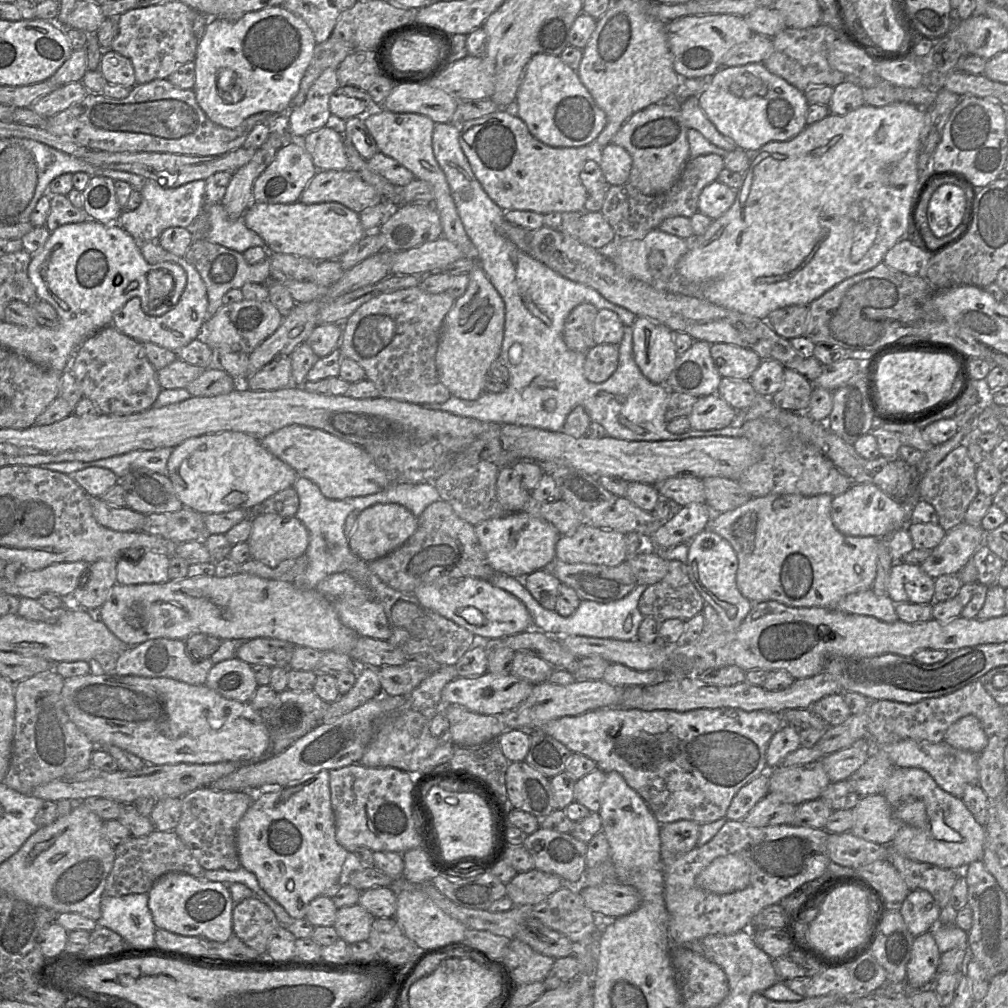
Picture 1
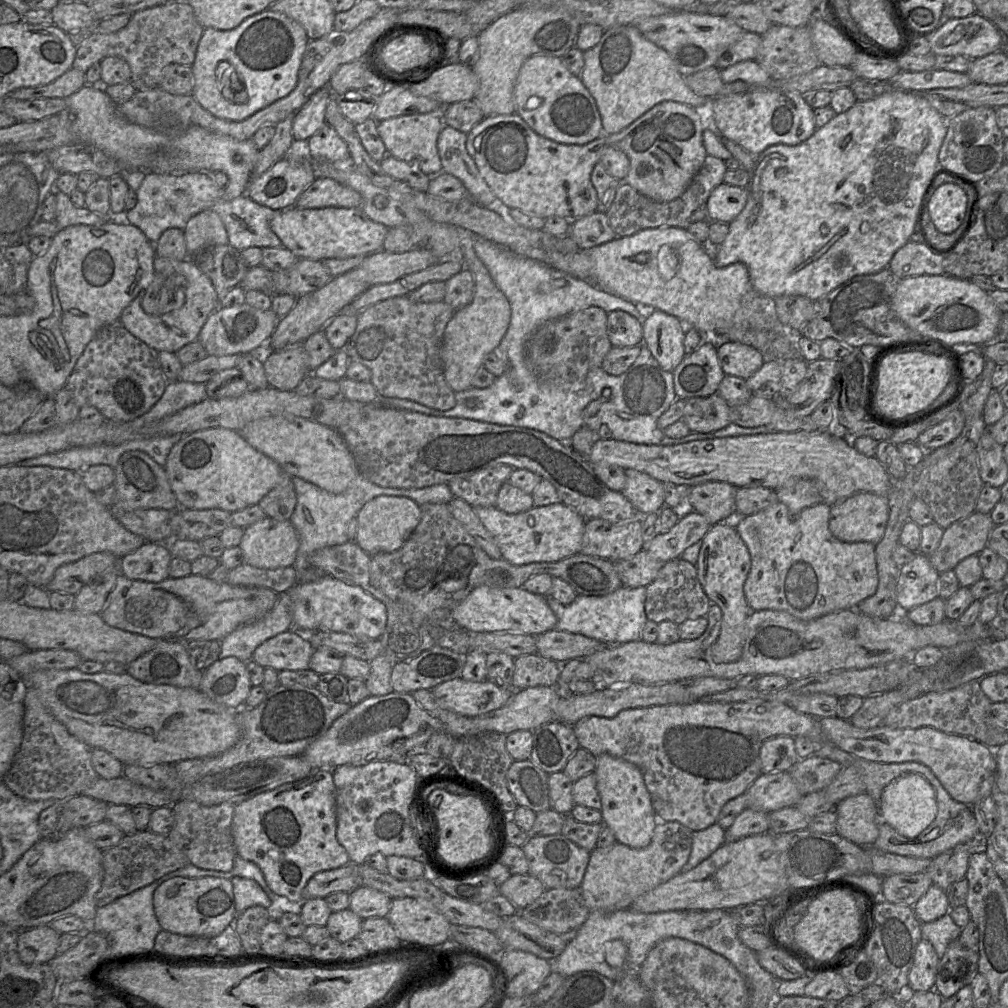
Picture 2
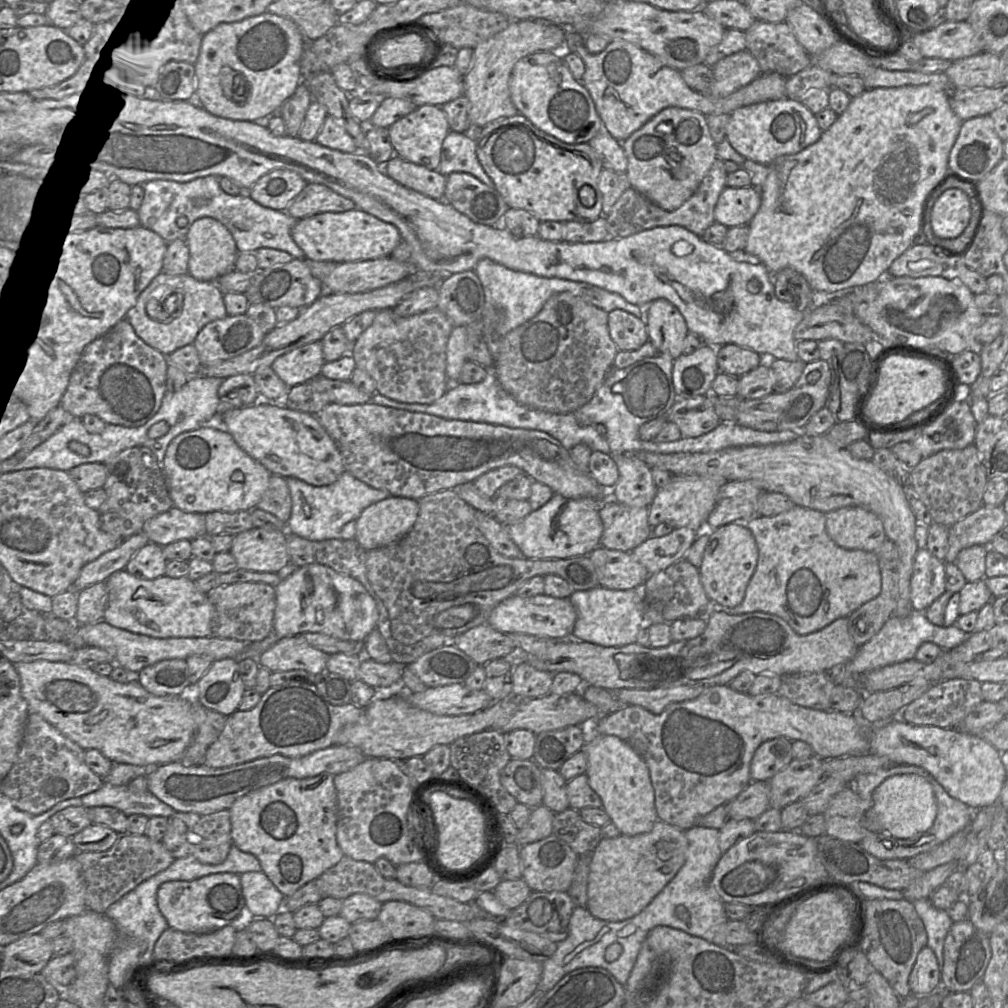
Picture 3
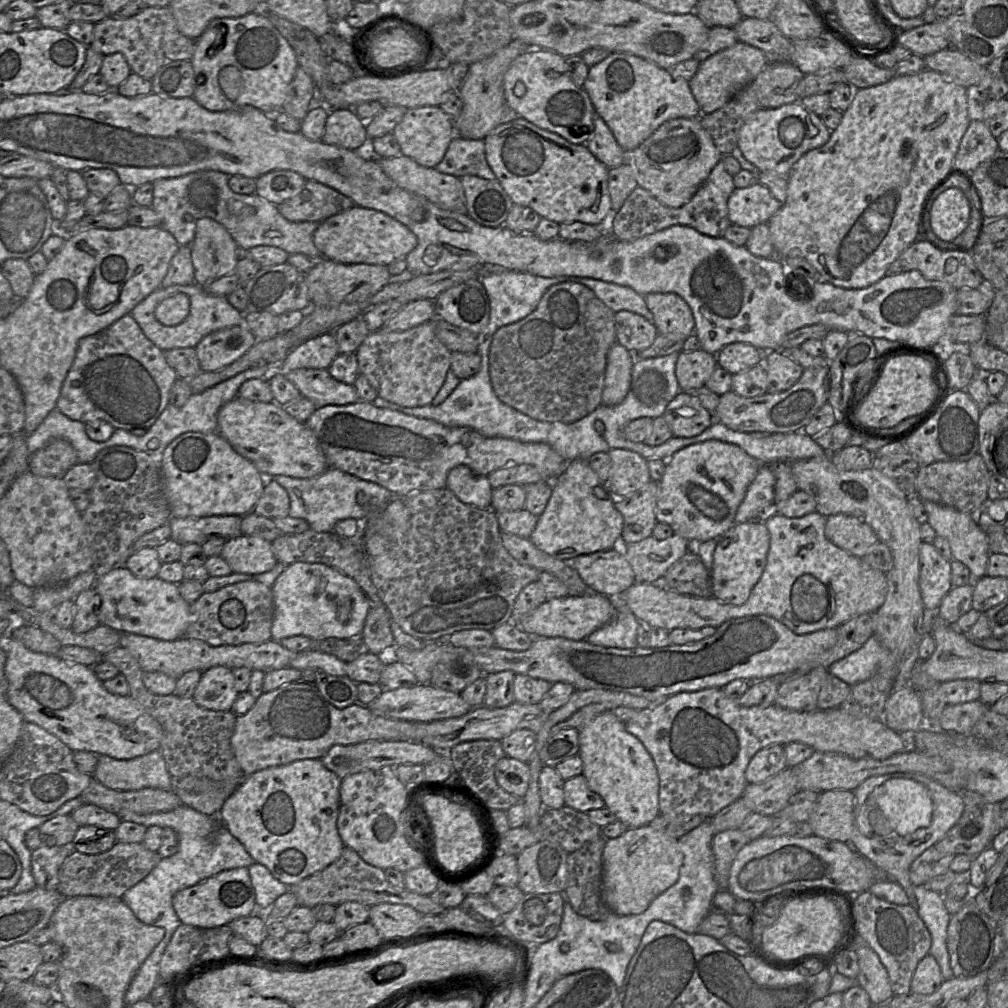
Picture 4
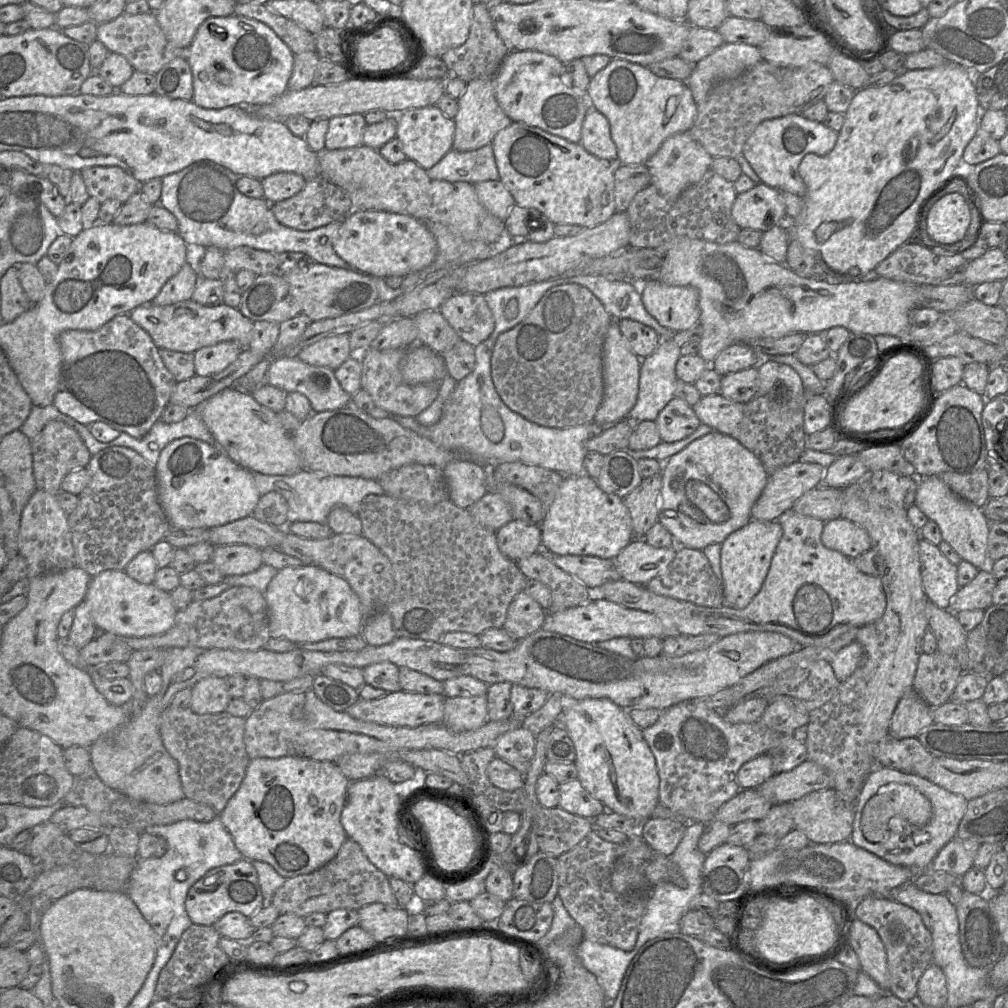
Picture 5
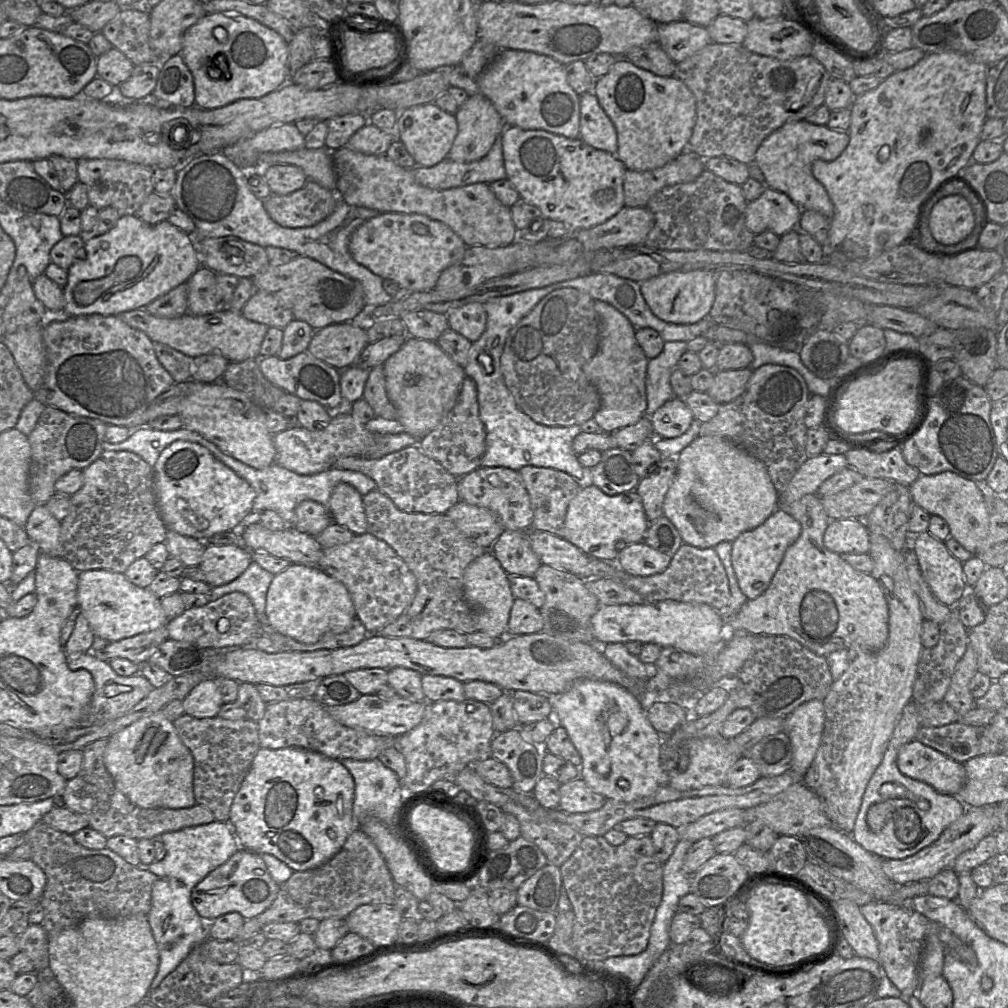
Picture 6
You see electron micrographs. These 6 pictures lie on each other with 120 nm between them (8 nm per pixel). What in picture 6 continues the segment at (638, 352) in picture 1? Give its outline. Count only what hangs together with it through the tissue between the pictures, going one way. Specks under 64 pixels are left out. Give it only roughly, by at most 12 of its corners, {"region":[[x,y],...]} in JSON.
{"region":[[674,271],[641,283],[652,313],[674,324],[708,317],[716,273]]}

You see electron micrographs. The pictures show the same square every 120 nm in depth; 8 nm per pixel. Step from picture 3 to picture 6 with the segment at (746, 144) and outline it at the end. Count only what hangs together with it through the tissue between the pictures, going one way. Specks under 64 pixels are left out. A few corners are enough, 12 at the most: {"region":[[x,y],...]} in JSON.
{"region":[[786,122],[754,162],[766,187],[830,219],[812,163],[835,160],[848,131]]}

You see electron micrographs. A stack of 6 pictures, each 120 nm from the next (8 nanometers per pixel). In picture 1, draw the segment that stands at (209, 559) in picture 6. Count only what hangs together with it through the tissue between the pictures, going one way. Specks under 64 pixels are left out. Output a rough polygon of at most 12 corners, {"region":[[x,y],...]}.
{"region":[[256,513],[252,559],[276,567],[305,554],[295,515]]}

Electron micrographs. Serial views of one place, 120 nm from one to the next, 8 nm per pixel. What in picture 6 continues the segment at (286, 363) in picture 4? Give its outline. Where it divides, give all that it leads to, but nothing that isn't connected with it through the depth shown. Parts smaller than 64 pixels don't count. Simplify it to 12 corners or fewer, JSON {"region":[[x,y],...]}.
{"region":[[365,324],[315,330],[307,351],[342,371],[367,345]]}

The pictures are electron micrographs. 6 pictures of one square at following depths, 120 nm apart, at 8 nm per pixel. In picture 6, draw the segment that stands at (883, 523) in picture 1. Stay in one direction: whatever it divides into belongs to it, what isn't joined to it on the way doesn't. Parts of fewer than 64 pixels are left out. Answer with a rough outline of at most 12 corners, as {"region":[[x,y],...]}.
{"region":[[831,520],[823,543],[837,554],[866,554],[864,520]]}

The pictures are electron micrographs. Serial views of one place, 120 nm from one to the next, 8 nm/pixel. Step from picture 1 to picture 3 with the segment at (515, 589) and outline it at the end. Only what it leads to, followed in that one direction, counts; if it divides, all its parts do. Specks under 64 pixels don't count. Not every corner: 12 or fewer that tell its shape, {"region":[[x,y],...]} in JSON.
{"region":[[597,587],[568,598],[572,638],[604,647],[637,641],[641,589]]}

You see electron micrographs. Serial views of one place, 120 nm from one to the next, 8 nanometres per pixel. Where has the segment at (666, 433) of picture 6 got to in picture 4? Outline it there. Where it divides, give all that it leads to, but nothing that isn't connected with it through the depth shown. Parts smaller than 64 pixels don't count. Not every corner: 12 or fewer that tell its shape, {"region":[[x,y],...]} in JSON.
{"region":[[680,391],[662,417],[674,437],[694,437],[715,420]]}

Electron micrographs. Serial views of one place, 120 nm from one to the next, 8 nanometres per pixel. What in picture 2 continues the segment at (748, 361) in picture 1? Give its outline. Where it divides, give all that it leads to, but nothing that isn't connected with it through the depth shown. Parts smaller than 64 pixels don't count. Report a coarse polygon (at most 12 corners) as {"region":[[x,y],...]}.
{"region":[[721,342],[724,374],[744,380],[767,360],[757,349]]}

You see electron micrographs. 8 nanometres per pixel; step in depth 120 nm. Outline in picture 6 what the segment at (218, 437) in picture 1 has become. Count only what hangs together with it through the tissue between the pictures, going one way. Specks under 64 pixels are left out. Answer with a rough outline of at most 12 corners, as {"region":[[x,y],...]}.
{"region":[[178,440],[154,466],[168,530],[238,530],[256,491],[204,446]]}

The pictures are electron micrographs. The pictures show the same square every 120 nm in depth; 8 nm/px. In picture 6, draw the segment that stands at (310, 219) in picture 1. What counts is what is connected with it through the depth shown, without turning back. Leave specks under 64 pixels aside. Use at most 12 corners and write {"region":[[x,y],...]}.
{"region":[[379,213],[353,259],[411,292],[433,290],[467,246],[421,214]]}

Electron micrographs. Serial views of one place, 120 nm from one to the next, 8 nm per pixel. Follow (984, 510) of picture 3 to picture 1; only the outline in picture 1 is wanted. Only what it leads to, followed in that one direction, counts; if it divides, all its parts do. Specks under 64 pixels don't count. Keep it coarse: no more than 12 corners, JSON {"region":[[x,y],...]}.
{"region":[[960,523],[920,565],[934,579],[959,574],[985,543],[980,525]]}

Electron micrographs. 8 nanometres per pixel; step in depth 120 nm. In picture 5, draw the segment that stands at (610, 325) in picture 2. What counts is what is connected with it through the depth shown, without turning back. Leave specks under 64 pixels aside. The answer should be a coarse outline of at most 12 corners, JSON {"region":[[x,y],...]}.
{"region":[[615,320],[632,351],[649,356],[661,342],[651,327]]}

